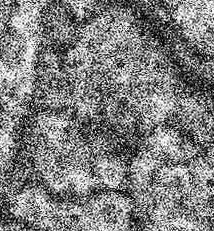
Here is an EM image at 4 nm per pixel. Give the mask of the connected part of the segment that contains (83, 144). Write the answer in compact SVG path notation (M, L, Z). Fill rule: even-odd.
M43 109L34 114L33 125L34 121L37 143L35 169L40 184L58 197L87 197L96 192L100 183L95 174L96 162L91 161L91 145L83 134L84 126L62 109Z

